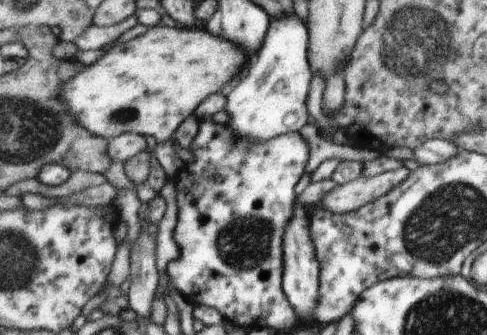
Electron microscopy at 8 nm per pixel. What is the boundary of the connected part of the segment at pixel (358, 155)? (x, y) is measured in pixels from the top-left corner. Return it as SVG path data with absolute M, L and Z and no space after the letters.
M314 124L304 126L304 130L300 130L300 134L304 136L304 140L310 146L310 158L305 166L306 174L312 174L324 160L339 158L341 161L364 162L371 161L383 154L376 149L368 149L366 146L360 150L352 145L334 144L332 141L326 140Z

